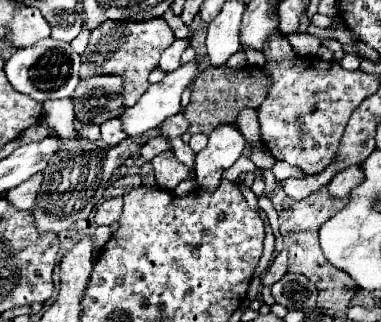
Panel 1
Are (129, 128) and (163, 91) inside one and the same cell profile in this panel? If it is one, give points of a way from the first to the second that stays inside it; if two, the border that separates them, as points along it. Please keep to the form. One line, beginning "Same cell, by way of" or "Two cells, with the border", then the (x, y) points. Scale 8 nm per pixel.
Same cell, by way of (148, 109)

